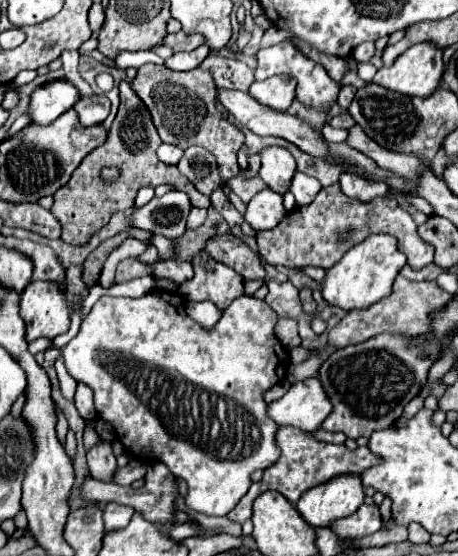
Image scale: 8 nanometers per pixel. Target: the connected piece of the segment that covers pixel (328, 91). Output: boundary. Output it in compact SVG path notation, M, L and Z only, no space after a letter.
M285 41L283 45L273 45L269 49L261 49L257 53L257 59L259 59L259 65L257 65L257 71L255 71L257 81L273 77L273 75L287 75L287 77L297 79L297 99L301 99L303 103L313 105L317 109L329 109L335 103L341 87L327 75L327 71L321 65L315 65L311 59L301 55L297 51L297 47L291 45L289 41Z

